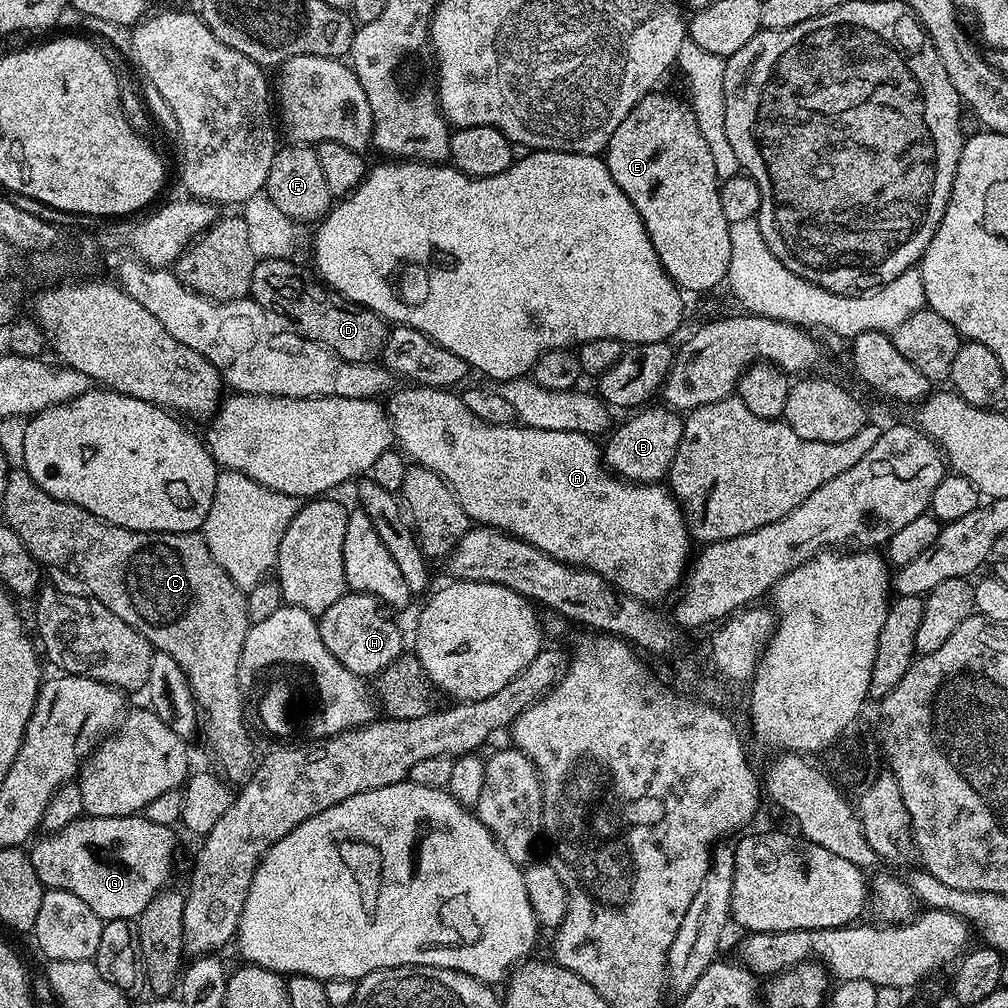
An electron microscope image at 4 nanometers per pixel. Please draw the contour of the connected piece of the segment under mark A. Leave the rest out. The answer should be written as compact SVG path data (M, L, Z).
M400 386L387 397L386 402L388 402L388 404L386 403L386 411L392 425L392 435L395 443L402 449L403 455L413 465L433 468L452 489L453 495L461 504L469 521L506 532L518 540L525 540L527 544L534 545L548 556L553 556L555 560L561 560L563 564L589 568L591 572L597 572L602 578L606 578L621 592L625 592L626 595L633 596L634 599L641 602L656 602L652 600L662 599L679 582L680 575L683 572L685 575L690 564L688 551L694 547L694 541L684 518L684 509L680 507L680 503L676 501L675 496L663 483L637 484L631 480L622 480L619 476L609 472L602 459L601 445L593 437L587 436L584 432L538 430L537 428L517 426L515 423L494 426L490 422L482 422L482 418L470 414L470 410L466 410L466 406L460 401L460 397L455 391L443 388Z

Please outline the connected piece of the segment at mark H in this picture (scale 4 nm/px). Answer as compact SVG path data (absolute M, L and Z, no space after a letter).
M349 591L318 618L322 642L346 670L361 678L375 678L405 651L404 636L391 620L389 609L374 596Z

